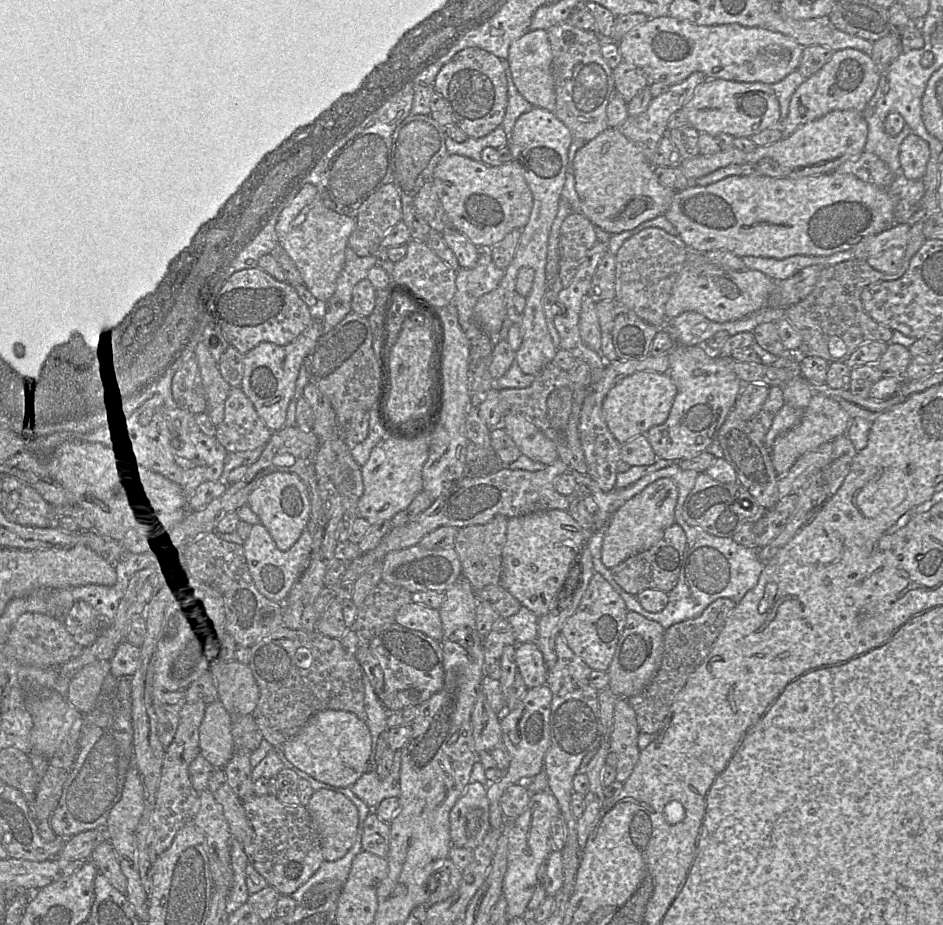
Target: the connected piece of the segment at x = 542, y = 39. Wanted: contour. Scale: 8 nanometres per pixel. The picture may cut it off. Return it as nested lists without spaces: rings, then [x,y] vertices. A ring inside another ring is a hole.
[[[529,31],[514,40],[509,48],[508,63],[513,82],[519,93],[534,107],[544,108],[555,113],[556,92],[552,74],[552,53],[547,31]]]

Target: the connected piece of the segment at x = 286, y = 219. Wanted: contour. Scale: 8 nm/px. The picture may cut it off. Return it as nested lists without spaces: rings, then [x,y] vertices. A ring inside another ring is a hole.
[[[306,184],[280,215],[277,223],[279,243],[295,263],[305,286],[320,303],[326,303],[335,291],[345,263],[348,240],[355,226],[356,217],[329,209],[312,184]]]

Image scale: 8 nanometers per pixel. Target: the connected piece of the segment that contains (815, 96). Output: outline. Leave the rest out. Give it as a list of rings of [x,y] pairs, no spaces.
[[[853,48],[834,51],[832,58],[793,93],[788,115],[778,125],[783,137],[789,136],[798,127],[831,111],[854,109],[862,112],[874,95],[880,77],[881,73],[870,55]]]

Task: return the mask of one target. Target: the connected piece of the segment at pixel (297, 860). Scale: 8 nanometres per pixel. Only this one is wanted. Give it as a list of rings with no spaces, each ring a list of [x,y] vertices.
[[[252,795],[242,801],[247,819],[252,828],[251,842],[243,845],[249,864],[274,887],[280,895],[291,895],[320,868],[324,861],[321,840],[312,822],[306,806],[288,806],[280,802],[277,796]]]

